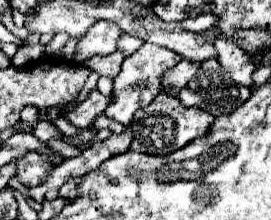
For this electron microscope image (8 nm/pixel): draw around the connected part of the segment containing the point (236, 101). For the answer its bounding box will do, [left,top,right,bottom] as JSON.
[180,58,252,116]

